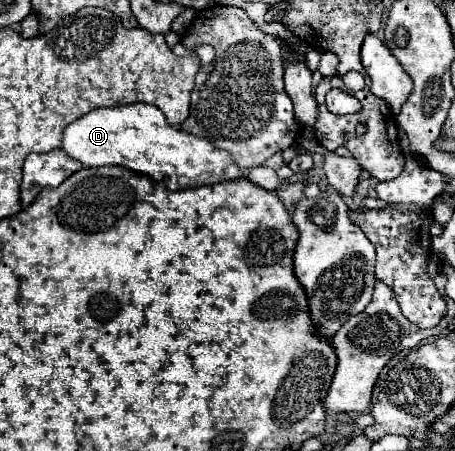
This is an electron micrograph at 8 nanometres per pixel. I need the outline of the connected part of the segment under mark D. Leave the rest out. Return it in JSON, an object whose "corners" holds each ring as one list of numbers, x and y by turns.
{"corners":[[149,103,89,111,85,117,79,117,65,127,59,149,71,159,77,159,83,167,121,165,155,181,165,181,171,191,243,177,243,171,233,163,229,153,213,147,205,139,169,125,163,111]]}

